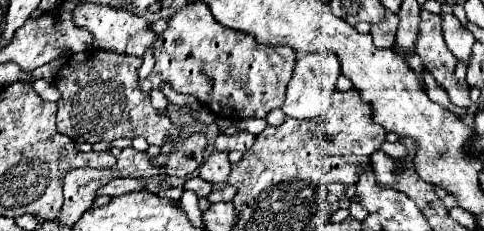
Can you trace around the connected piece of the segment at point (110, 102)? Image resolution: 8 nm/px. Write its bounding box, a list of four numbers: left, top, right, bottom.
[54,49,182,145]

